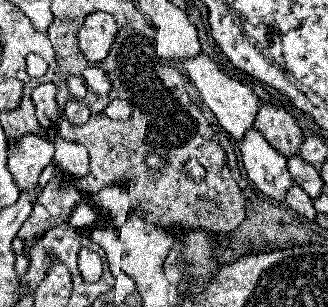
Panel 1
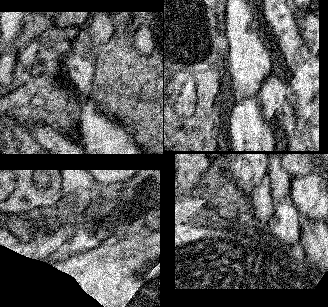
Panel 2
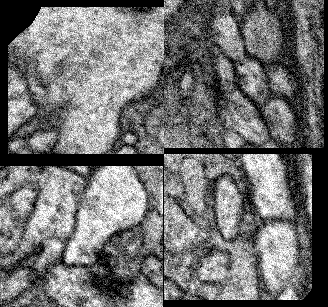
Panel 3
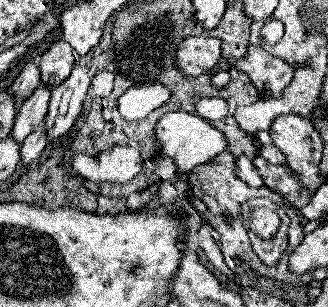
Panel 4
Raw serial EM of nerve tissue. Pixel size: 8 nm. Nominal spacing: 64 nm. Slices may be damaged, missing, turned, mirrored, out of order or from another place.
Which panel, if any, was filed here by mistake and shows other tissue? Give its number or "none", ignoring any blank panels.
none

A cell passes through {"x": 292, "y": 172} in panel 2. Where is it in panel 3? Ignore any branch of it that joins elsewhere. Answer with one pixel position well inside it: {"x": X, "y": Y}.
{"x": 282, "y": 83}

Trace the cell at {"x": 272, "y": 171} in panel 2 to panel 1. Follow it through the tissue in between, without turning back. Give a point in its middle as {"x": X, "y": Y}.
{"x": 305, "y": 176}

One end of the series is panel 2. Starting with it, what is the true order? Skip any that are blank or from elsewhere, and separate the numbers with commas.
2, 1, 4, 3

